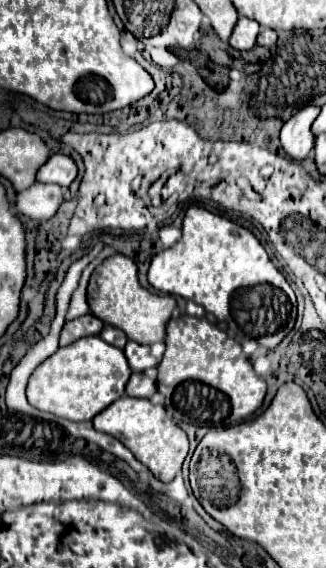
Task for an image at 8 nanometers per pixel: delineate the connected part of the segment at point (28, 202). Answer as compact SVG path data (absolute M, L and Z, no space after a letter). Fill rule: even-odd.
M34 183L32 187L18 193L16 209L18 213L24 213L30 219L46 221L56 215L62 201L64 201L64 193L60 185Z

